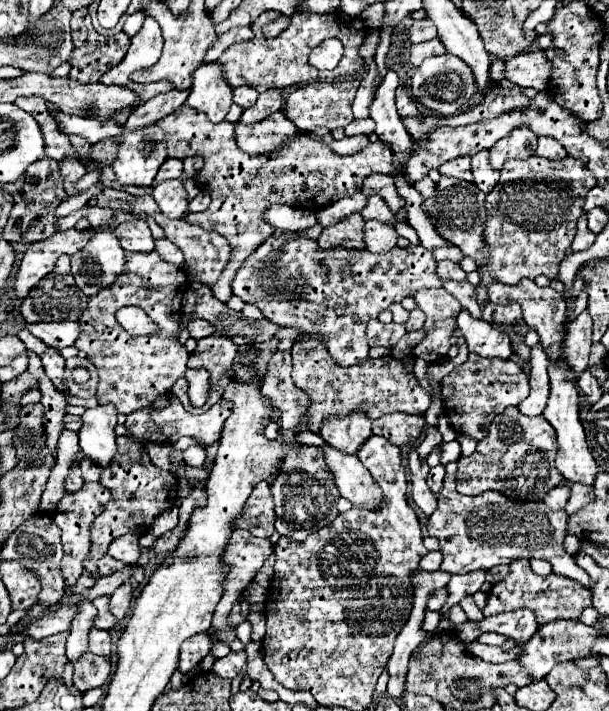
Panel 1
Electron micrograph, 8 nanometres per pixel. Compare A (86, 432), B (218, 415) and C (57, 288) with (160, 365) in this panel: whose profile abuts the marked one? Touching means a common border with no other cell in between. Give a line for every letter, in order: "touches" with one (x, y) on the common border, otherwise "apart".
A: touches (111, 404)
B: touches (138, 409)
C: touches (84, 308)

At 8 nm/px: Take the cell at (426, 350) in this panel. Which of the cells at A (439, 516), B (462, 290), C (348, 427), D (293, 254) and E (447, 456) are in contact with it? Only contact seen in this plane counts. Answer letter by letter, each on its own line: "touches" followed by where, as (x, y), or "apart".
A: apart
B: touches (453, 296)
C: apart
D: touches (427, 288)
E: apart

